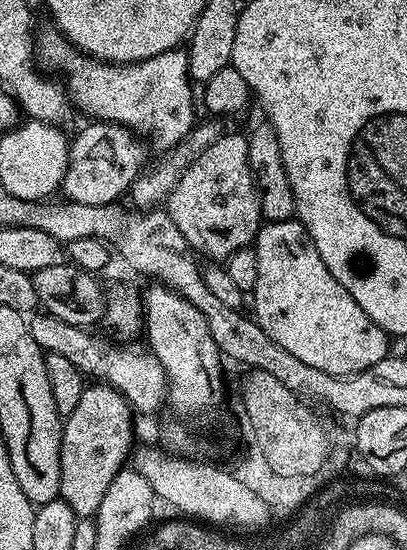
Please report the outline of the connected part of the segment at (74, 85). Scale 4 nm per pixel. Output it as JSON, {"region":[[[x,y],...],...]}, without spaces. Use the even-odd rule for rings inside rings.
{"region":[[[47,27],[36,37],[36,61],[43,70],[55,69],[66,76],[64,85],[68,97],[79,114],[87,113],[95,122],[122,125],[141,135],[151,146],[154,144],[158,151],[175,149],[196,124],[196,104],[185,48],[169,49],[136,63],[113,65],[110,61],[87,57],[63,33]]]}

